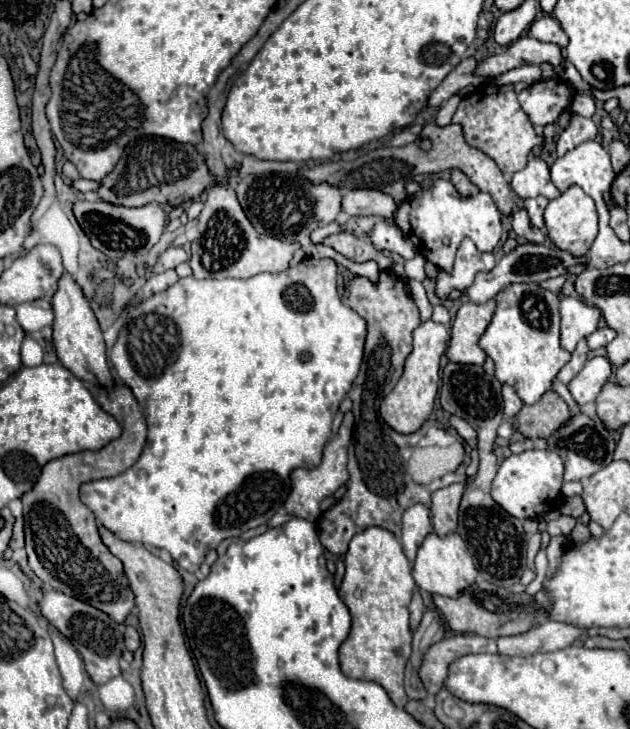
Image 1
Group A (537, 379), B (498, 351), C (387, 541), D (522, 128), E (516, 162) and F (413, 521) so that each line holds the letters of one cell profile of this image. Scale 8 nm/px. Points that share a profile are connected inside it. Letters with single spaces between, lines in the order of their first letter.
A B
C
D E
F

